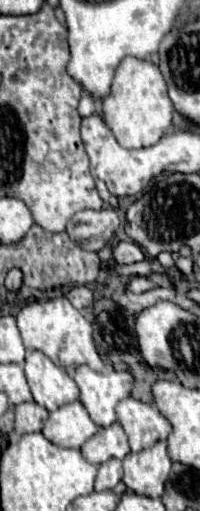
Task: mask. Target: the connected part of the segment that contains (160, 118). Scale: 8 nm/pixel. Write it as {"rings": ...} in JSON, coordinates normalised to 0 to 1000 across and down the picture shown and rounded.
{"rings":[[[620,114],[580,133],[580,149],[560,160],[550,184],[520,192],[520,239],[580,266],[590,282],[620,290],[720,290],[780,282],[820,262],[850,258],[860,247],[860,200],[840,196],[820,153],[740,117]]]}

